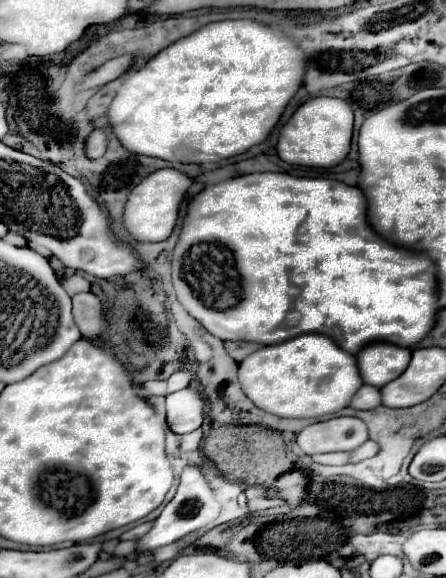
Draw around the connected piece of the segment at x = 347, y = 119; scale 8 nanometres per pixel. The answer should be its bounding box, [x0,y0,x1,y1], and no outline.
[278,97,354,167]

